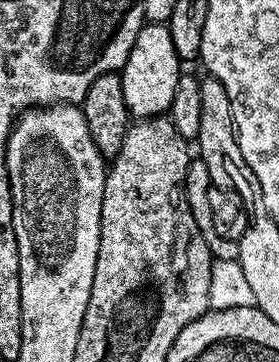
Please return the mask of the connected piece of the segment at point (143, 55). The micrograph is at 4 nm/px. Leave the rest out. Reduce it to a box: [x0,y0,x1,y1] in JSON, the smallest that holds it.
[121,23,181,118]

